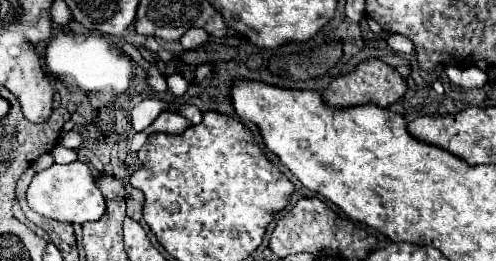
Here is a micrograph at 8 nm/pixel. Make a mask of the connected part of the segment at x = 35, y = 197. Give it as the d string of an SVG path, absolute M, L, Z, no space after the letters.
M73 161L69 165L55 163L49 169L35 173L35 177L31 179L27 187L27 205L31 211L47 219L55 219L55 221L71 223L71 225L97 221L105 213L105 199L99 187L95 185L95 177L91 169L81 161Z

